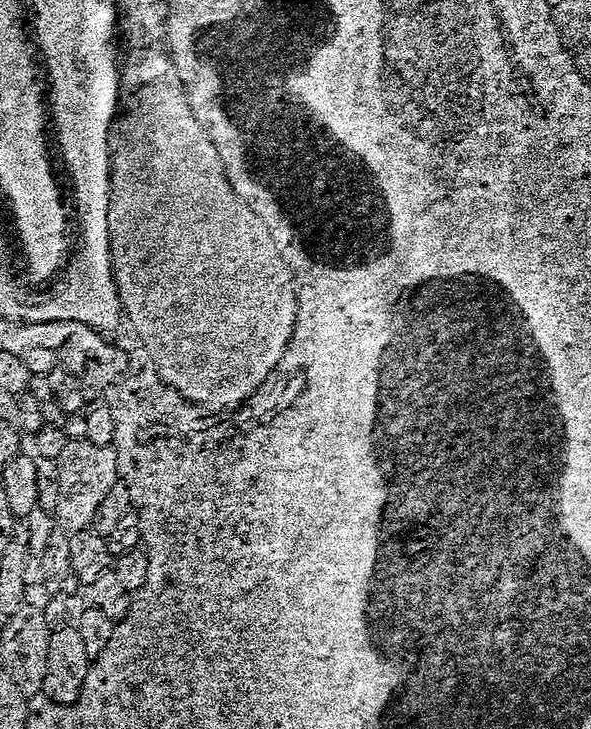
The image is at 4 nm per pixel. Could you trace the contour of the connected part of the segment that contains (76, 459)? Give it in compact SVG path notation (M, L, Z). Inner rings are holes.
M68 439L62 454L55 460L58 466L58 506L54 516L65 529L87 528L98 510L102 498L118 482L118 452L111 444L94 446L85 439Z

